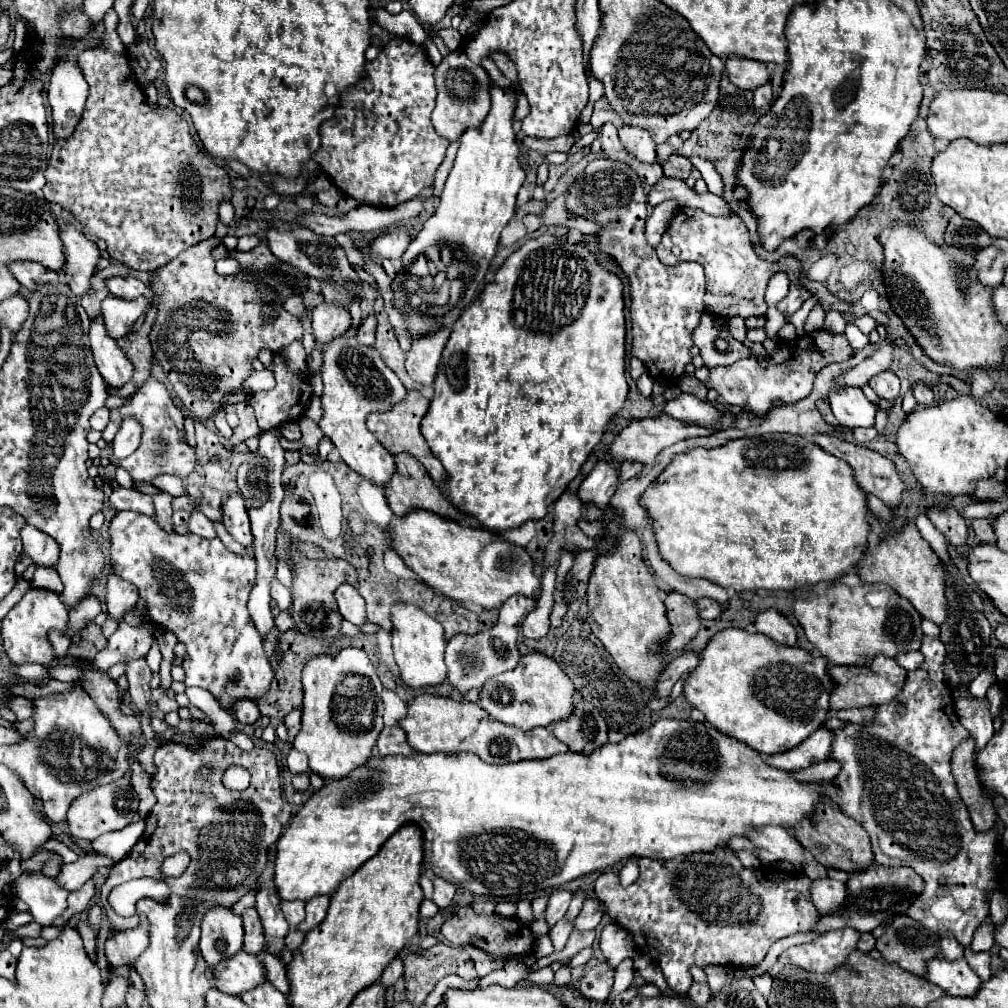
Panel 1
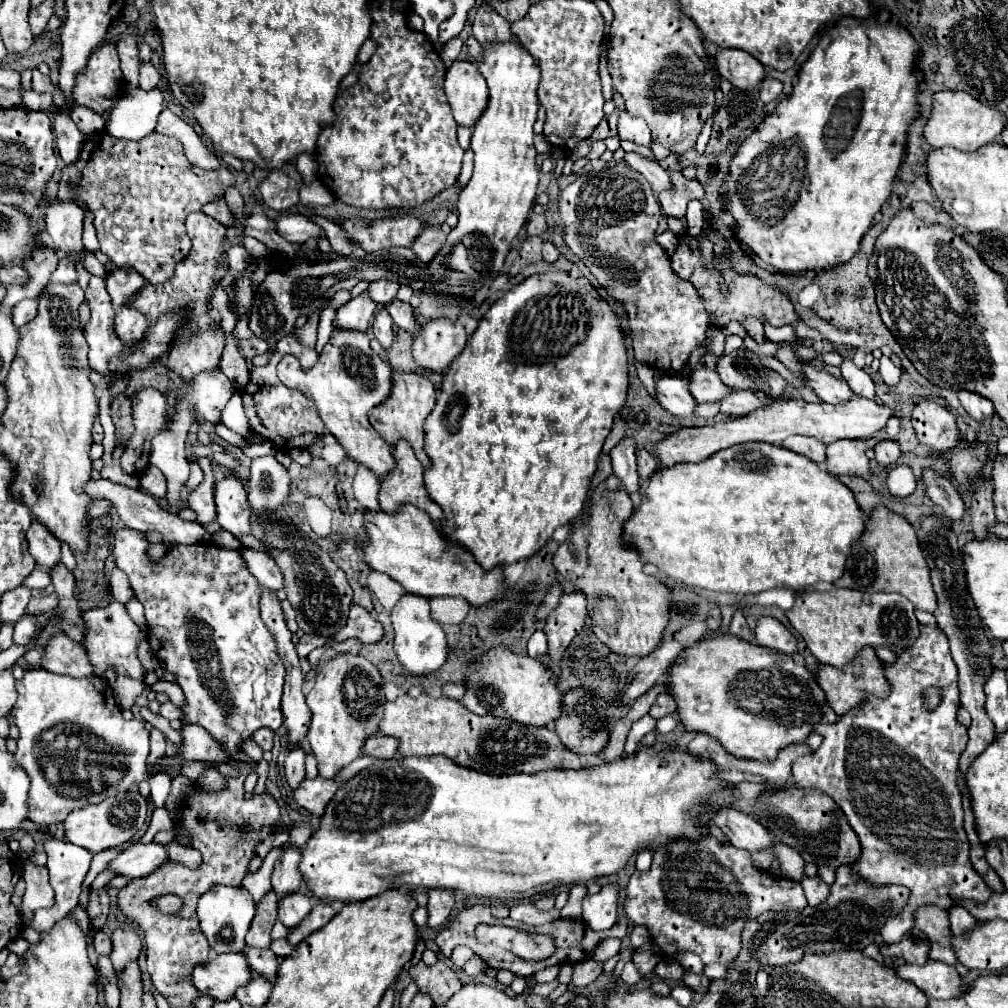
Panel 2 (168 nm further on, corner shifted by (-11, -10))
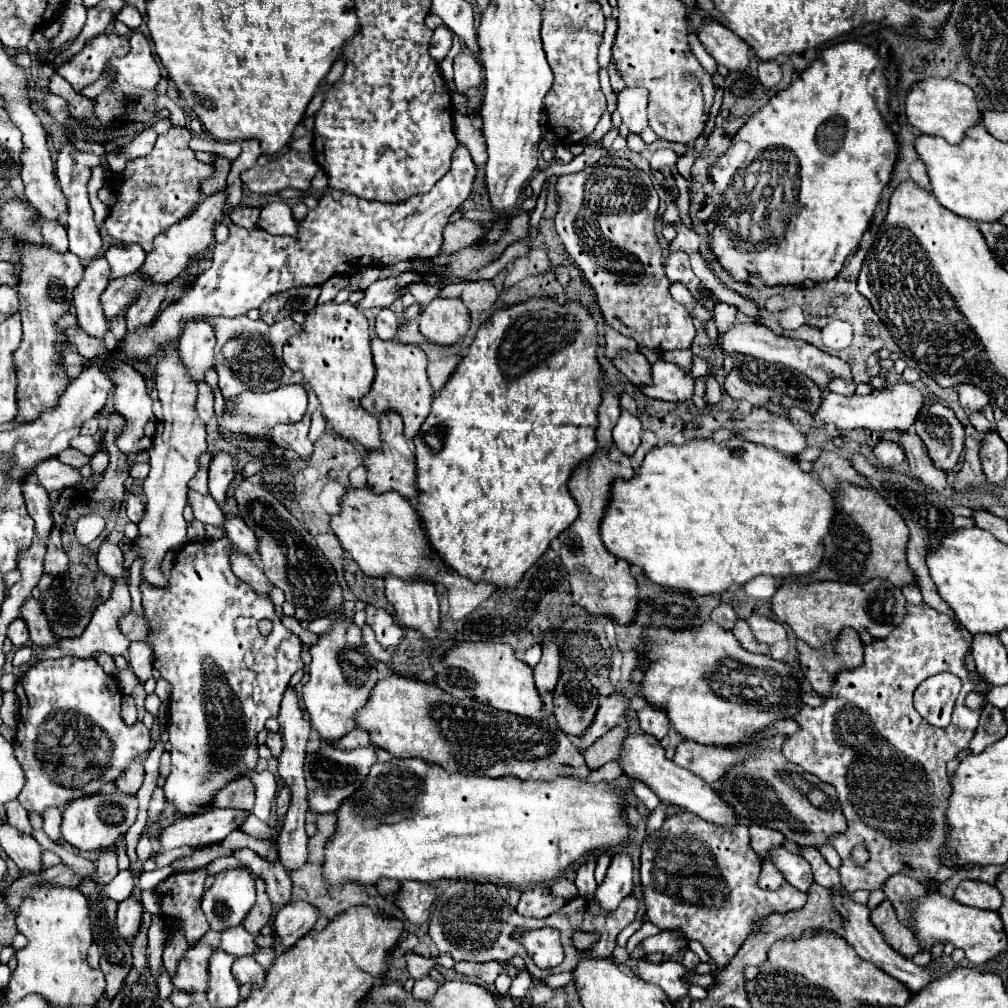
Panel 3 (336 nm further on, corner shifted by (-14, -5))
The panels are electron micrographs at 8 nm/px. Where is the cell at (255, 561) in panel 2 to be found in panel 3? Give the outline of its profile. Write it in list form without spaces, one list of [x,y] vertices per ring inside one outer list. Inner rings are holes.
[[[227,513],[223,529],[225,529],[227,539],[233,543],[235,549],[255,557],[255,553],[257,553],[257,539],[255,539],[253,531],[243,523],[243,519],[239,519],[239,515]]]

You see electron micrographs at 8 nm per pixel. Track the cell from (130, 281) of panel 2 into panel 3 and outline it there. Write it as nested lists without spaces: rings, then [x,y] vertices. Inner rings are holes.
[[[117,243],[105,251],[105,259],[111,265],[111,277],[127,277],[143,265],[145,251],[137,243]]]

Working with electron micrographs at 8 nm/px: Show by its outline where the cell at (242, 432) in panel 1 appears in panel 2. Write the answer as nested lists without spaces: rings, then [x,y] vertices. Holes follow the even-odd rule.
[[[198,442],[198,444],[196,444],[196,448],[194,448],[194,454],[190,456],[190,460],[196,460],[196,458],[200,458],[200,456],[210,456],[212,452],[219,452],[223,454],[227,453],[225,448],[219,444],[210,443],[209,445],[202,446],[202,444]]]

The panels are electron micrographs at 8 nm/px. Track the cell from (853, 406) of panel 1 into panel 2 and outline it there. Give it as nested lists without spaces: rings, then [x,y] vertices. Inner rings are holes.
[[[802,362],[802,370],[804,370],[804,378],[810,382],[812,390],[818,394],[822,402],[844,404],[852,400],[852,396],[856,396],[844,378],[836,378],[826,370],[816,370],[808,362]]]

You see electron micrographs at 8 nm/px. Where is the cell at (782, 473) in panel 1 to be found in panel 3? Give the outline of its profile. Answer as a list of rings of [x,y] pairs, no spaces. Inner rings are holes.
[[[709,437],[685,445],[653,447],[631,479],[611,483],[611,497],[599,529],[603,545],[629,565],[643,569],[653,583],[711,595],[723,593],[731,585],[745,585],[757,575],[809,575],[823,555],[823,537],[829,531],[831,515],[835,515],[833,495],[821,489],[815,475],[801,471],[793,457],[739,437],[725,441]]]

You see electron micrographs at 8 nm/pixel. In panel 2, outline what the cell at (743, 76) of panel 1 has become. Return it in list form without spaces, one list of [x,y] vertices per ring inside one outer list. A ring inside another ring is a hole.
[[[720,50],[716,54],[716,64],[720,74],[742,90],[758,86],[766,76],[764,66],[748,56],[748,52],[740,50]]]

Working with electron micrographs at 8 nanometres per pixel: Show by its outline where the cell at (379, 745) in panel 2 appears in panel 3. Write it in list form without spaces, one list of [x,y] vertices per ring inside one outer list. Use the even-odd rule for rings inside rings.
[[[353,729],[353,731],[349,731],[347,735],[343,735],[343,739],[333,741],[331,745],[337,747],[337,749],[357,749],[357,747],[367,747],[367,745],[371,745],[371,741],[369,741],[367,731]]]

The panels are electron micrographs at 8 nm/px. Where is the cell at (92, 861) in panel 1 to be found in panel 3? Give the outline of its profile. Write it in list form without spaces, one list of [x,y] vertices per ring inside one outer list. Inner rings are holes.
[[[211,809],[203,815],[193,815],[191,819],[177,819],[171,827],[167,827],[159,841],[163,851],[177,847],[197,847],[223,841],[231,831],[239,829],[251,811],[241,809]]]

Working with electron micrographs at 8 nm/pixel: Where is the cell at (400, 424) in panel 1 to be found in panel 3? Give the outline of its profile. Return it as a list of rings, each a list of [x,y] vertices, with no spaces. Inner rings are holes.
[[[377,335],[371,339],[371,351],[373,351],[373,363],[375,363],[375,379],[373,379],[371,391],[363,395],[361,407],[375,417],[381,417],[389,407],[393,407],[403,417],[405,437],[413,441],[419,427],[427,419],[431,411],[431,401],[433,401],[433,389],[425,371],[427,357],[423,349],[417,345],[405,345],[399,341],[383,341]]]

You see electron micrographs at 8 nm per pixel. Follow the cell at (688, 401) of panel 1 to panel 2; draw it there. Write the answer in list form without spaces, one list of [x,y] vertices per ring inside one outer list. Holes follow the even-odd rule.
[[[662,376],[656,382],[656,394],[662,408],[666,408],[670,414],[688,418],[694,416],[694,410],[698,406],[696,398],[690,394],[688,378],[684,376]]]

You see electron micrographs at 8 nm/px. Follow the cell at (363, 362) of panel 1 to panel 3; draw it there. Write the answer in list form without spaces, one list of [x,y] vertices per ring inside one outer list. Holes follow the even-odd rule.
[[[329,301],[305,313],[301,333],[291,337],[283,347],[283,359],[287,367],[303,373],[313,387],[323,417],[331,423],[335,433],[355,439],[365,449],[379,449],[379,423],[359,403],[365,391],[371,389],[371,379],[375,375],[369,343],[369,321],[363,311],[351,303],[339,305]]]

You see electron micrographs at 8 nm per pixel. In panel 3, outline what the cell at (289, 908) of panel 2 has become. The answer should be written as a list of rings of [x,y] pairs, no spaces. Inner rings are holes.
[[[239,849],[233,855],[237,857],[237,861],[247,865],[255,877],[261,877],[265,881],[267,895],[273,905],[283,905],[291,901],[291,879],[279,861],[271,863],[251,849]]]

